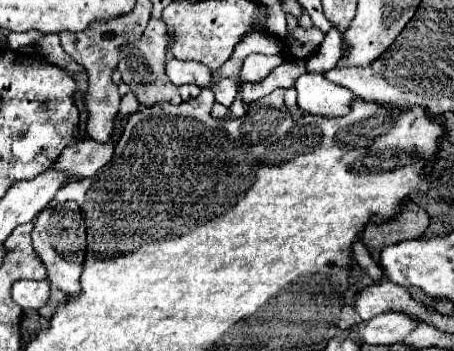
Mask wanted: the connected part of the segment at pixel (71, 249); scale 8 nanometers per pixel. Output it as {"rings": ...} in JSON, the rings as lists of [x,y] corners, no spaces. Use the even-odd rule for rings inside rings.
{"rings":[[[67,201],[63,211],[53,211],[53,209],[41,211],[35,219],[35,229],[31,237],[33,237],[33,247],[47,269],[49,283],[57,287],[59,291],[63,291],[67,297],[77,297],[81,293],[79,277],[83,271],[83,261],[85,261],[85,251],[87,251],[85,223],[83,223],[77,203]]]}

